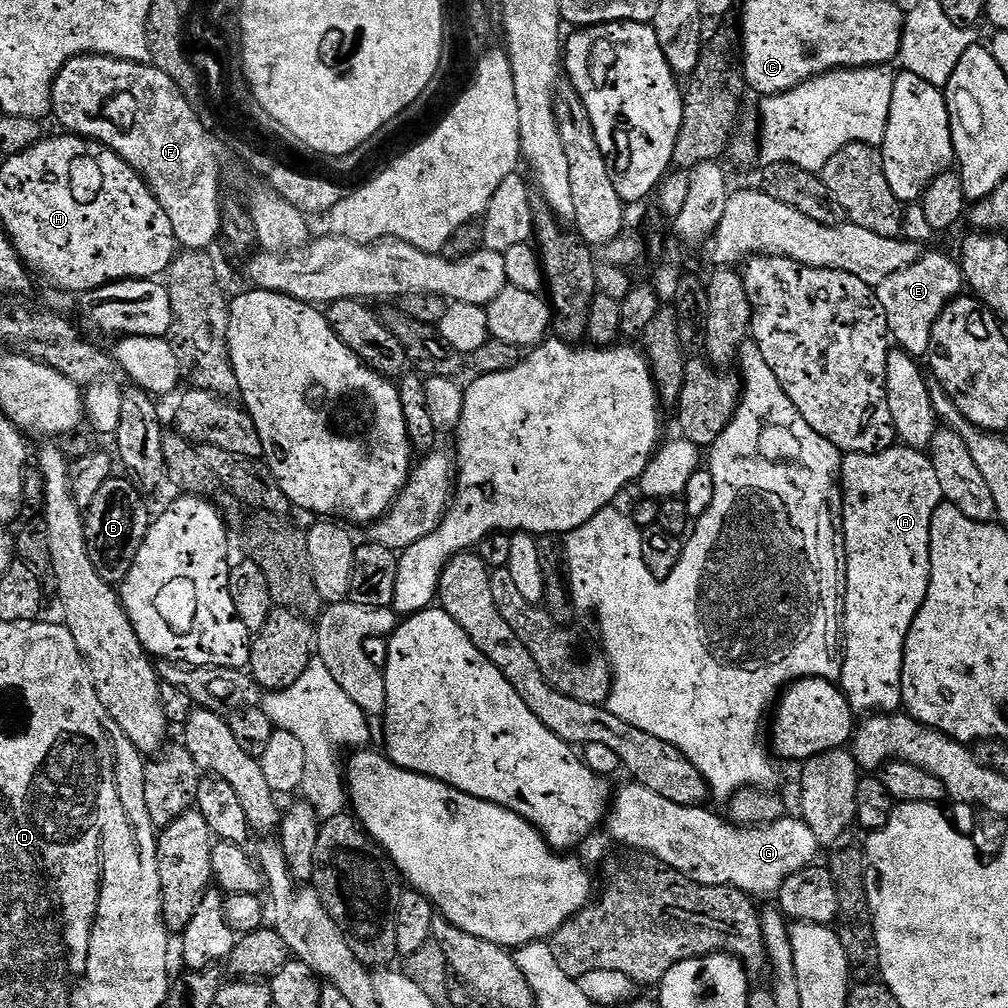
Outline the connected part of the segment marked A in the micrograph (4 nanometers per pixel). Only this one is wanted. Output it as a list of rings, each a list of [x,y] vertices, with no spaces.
[[[893,446],[881,452],[850,452],[843,457],[840,465],[839,486],[842,493],[842,674],[839,678],[840,689],[850,702],[856,714],[892,714],[903,705],[902,698],[902,666],[904,665],[904,647],[906,634],[926,598],[926,590],[930,586],[930,518],[934,518],[934,510],[944,500],[942,486],[938,486],[938,474],[934,474],[931,455],[919,448]]]

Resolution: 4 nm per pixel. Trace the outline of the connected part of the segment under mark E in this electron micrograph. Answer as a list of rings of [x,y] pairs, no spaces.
[[[928,251],[910,266],[890,274],[890,278],[875,285],[878,302],[882,302],[882,310],[886,310],[891,339],[895,343],[897,340],[900,343],[897,345],[913,358],[927,357],[934,322],[938,322],[944,307],[961,295],[965,288],[964,275],[955,259]]]

